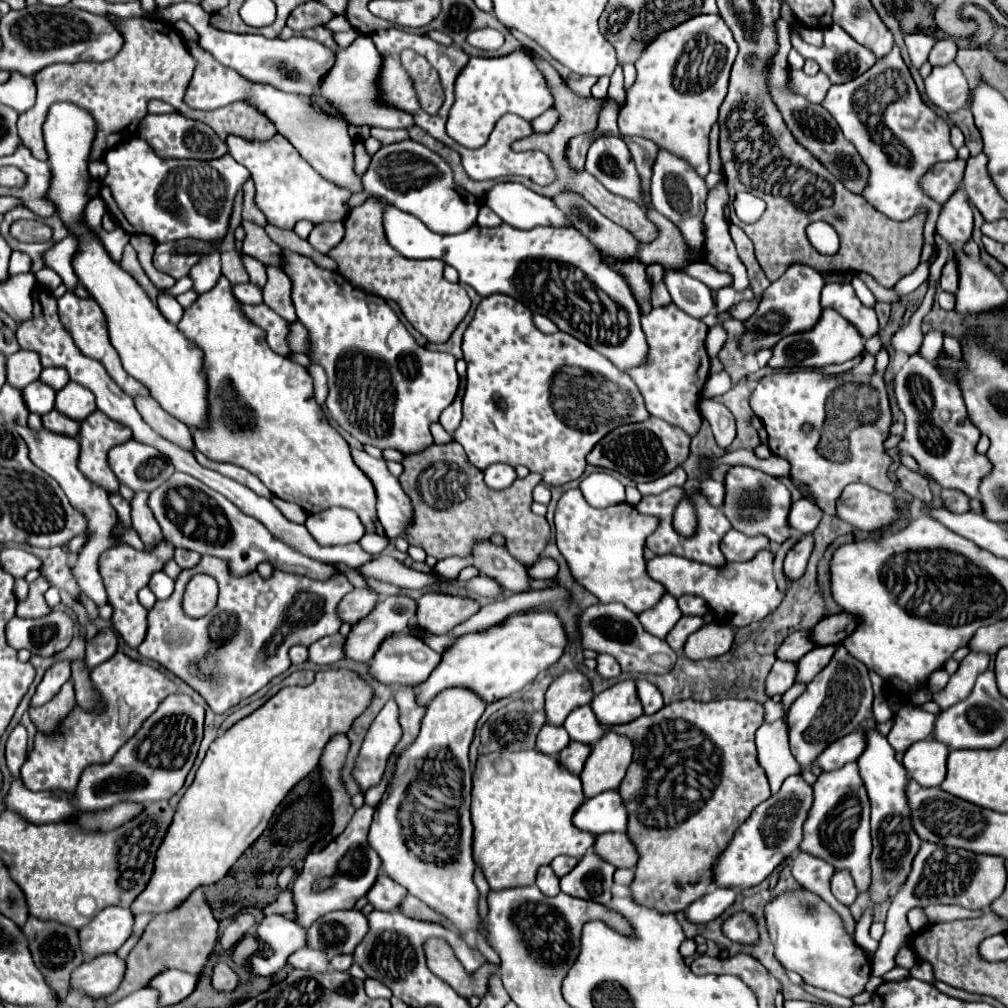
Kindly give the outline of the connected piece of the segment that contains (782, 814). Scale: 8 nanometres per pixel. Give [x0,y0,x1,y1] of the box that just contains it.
[715,776,813,890]

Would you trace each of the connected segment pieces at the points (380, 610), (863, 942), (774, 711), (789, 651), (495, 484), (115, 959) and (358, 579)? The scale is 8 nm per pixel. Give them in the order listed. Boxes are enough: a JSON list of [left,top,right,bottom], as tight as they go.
[[345,596,417,662],[855,910,877,952],[765,700,785,722],[777,630,817,660],[485,464,517,490],[71,954,127,998],[335,563,367,588]]

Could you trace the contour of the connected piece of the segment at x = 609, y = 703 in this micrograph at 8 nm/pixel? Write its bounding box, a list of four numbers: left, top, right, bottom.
[591,680,643,726]

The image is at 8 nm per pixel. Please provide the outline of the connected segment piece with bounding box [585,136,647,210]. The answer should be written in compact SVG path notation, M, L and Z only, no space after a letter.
M599 136L587 152L585 170L593 174L609 192L633 200L647 210L647 204L641 198L641 176L627 144L621 138Z

